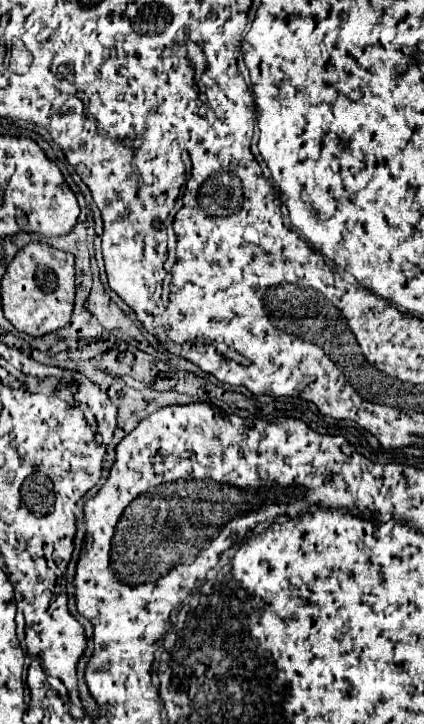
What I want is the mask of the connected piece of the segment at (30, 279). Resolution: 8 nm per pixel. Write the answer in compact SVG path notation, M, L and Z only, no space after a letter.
M29 242L21 248L1 280L1 302L5 318L31 336L43 336L63 328L73 312L75 300L75 258L45 242Z

